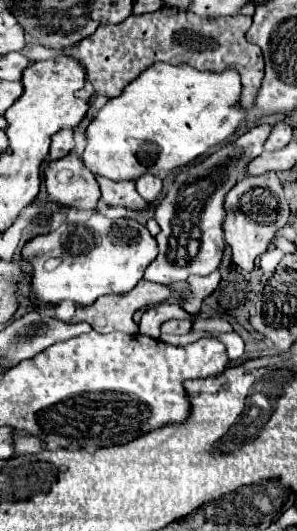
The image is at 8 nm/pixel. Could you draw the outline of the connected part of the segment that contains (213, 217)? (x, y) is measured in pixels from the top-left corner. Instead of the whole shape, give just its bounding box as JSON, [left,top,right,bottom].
[144,125,270,285]

